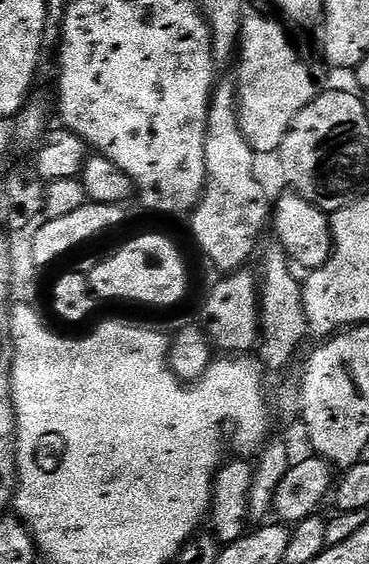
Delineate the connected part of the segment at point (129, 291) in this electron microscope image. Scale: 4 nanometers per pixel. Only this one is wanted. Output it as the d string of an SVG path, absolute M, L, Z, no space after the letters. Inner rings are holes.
M147 233L127 241L112 257L90 270L96 298L107 301L136 301L139 305L175 305L187 293L187 265L179 249L159 233Z

